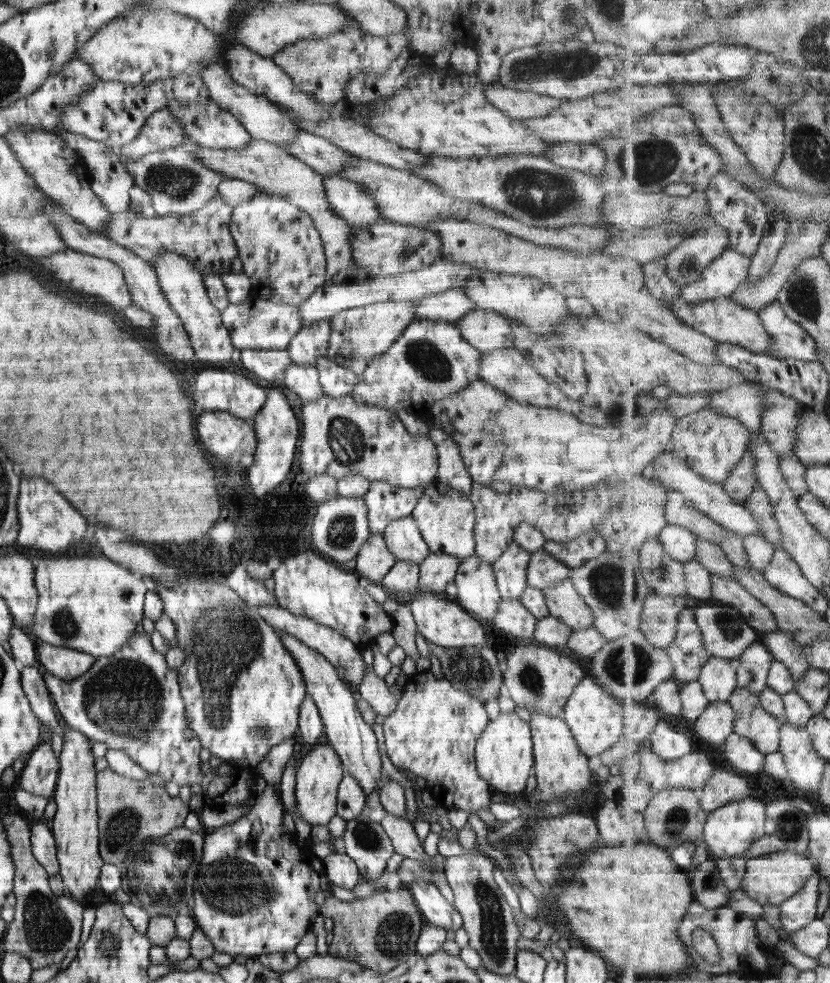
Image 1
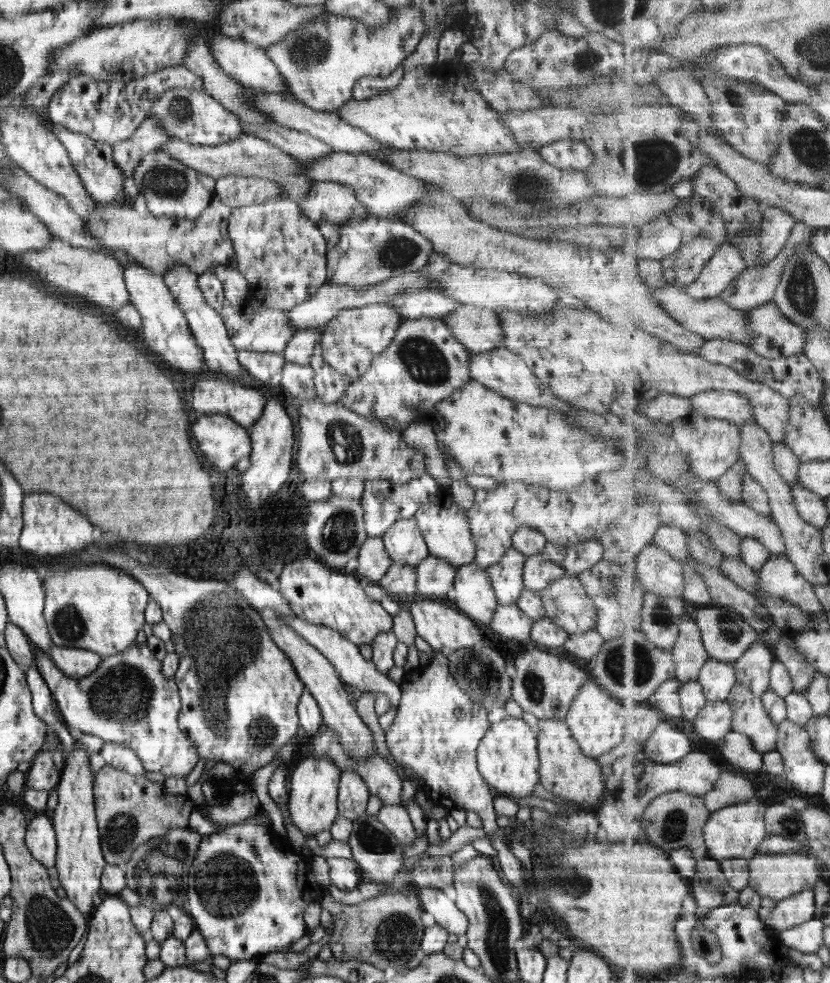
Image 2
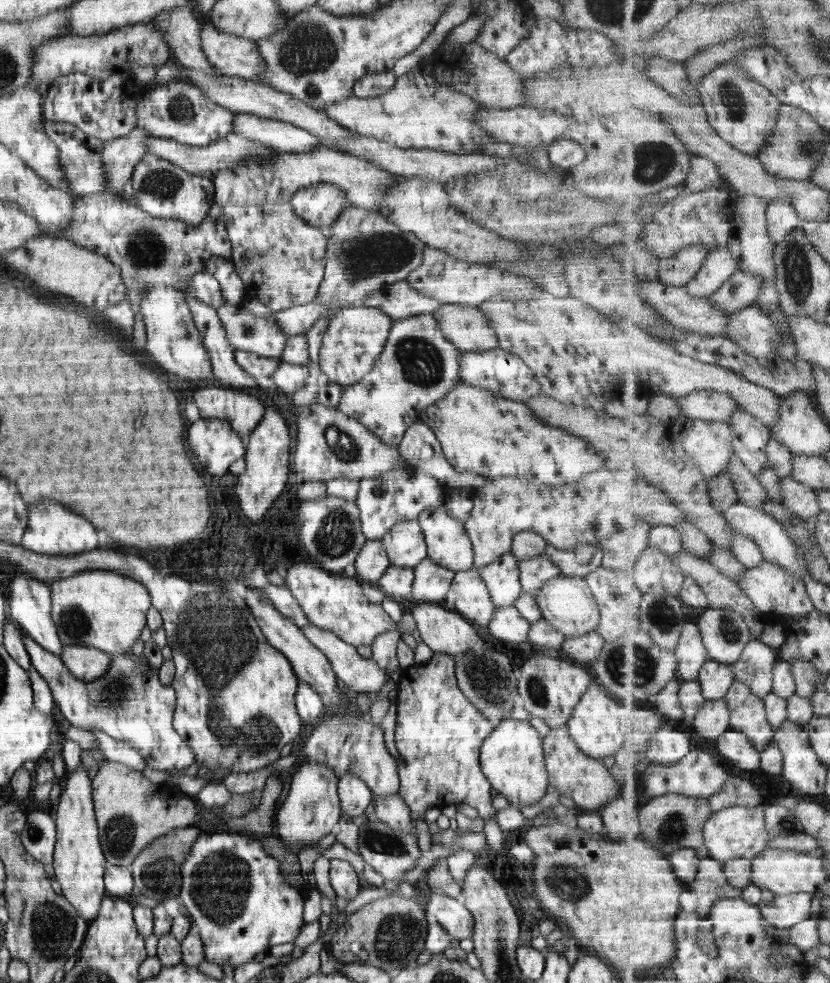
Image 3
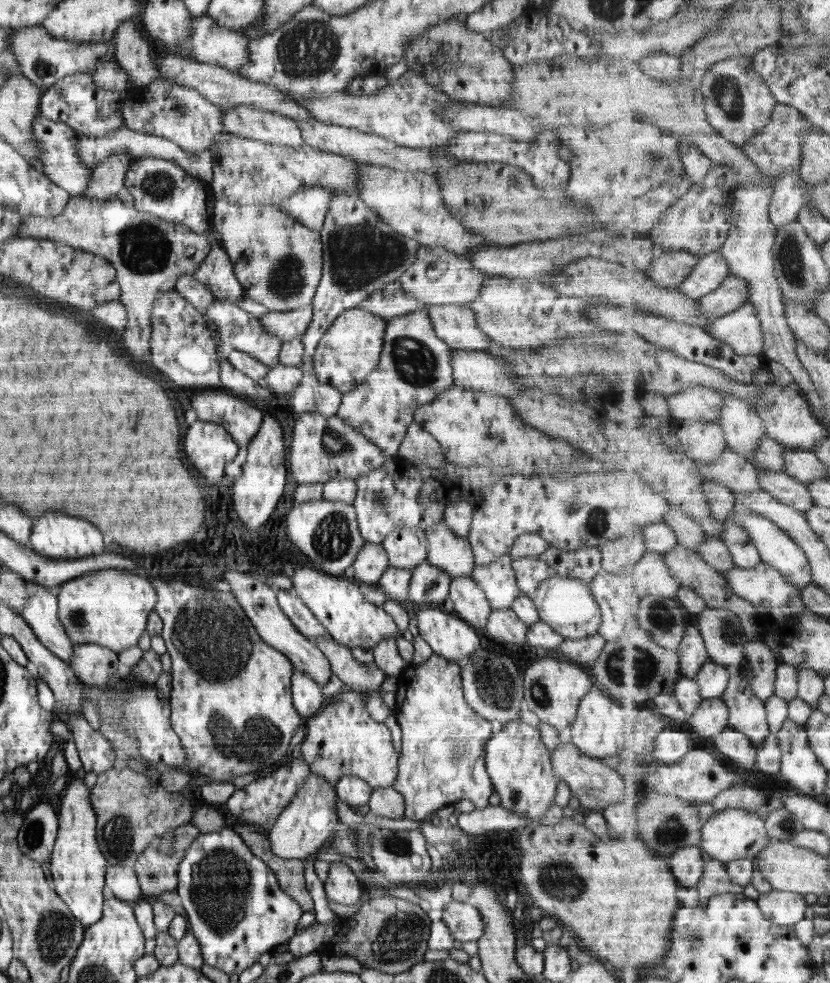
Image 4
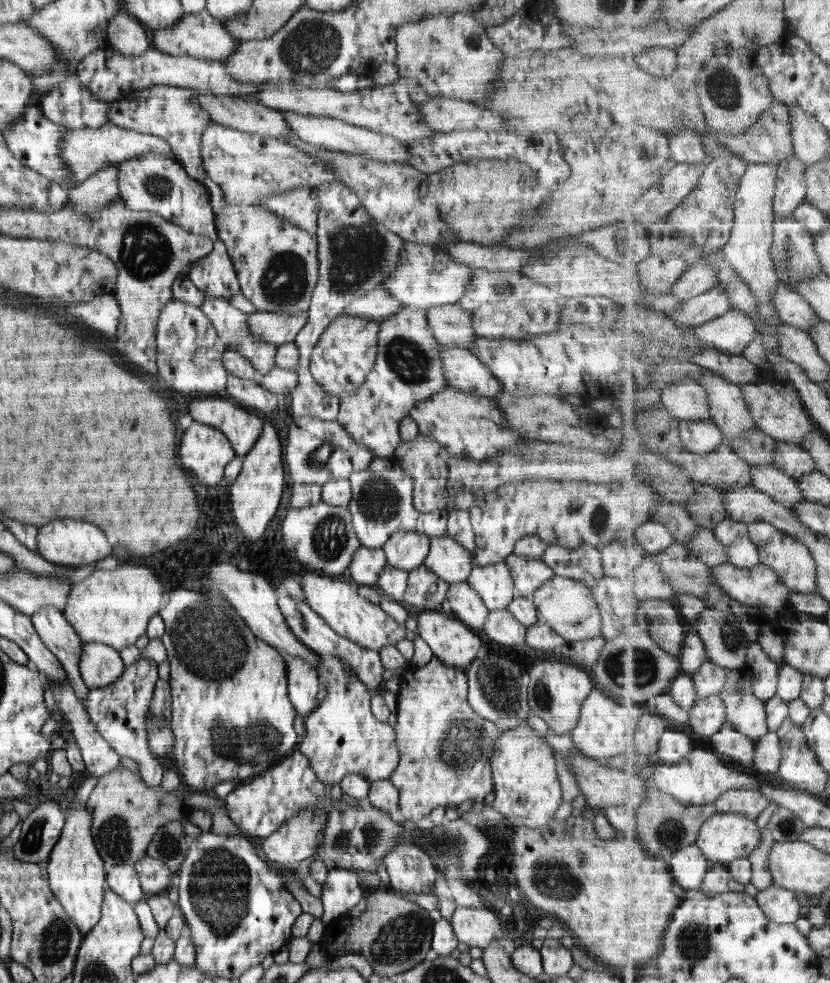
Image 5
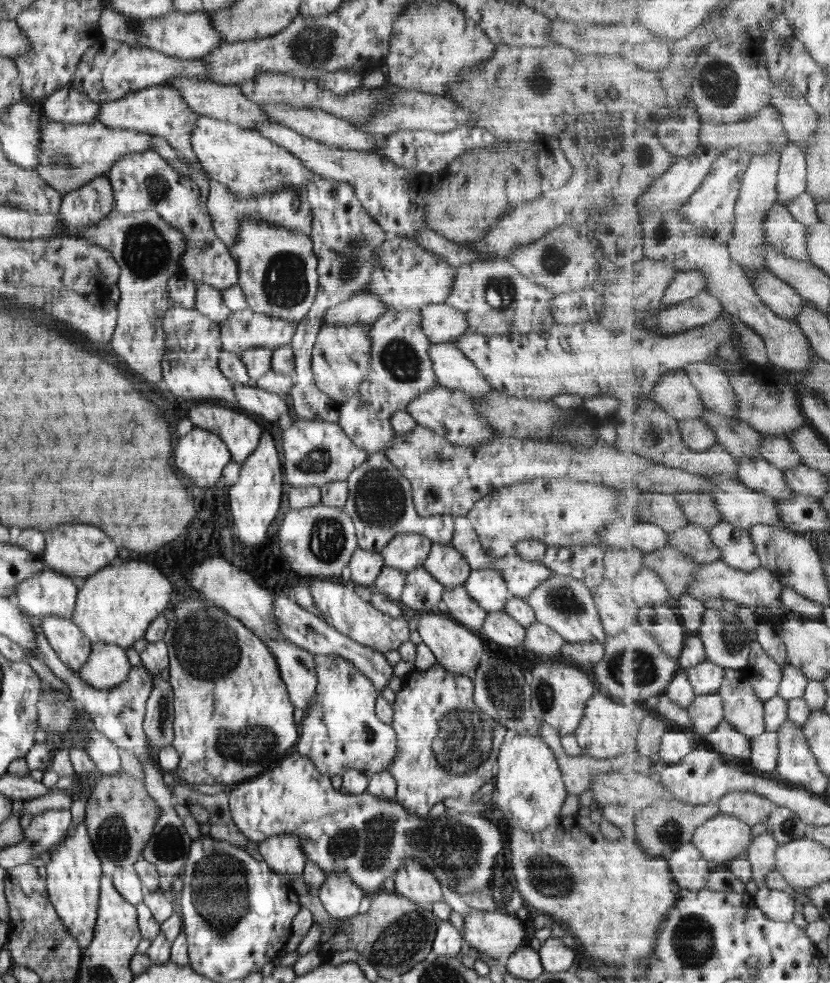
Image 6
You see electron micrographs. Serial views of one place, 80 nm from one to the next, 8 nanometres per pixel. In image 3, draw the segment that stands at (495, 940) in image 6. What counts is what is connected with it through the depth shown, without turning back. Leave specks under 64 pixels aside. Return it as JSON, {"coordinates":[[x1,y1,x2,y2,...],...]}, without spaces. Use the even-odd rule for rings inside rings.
{"coordinates":[[434,891,428,898,427,906,427,910,436,916,436,920,453,938,458,940,471,938,474,930,474,917,460,898]]}

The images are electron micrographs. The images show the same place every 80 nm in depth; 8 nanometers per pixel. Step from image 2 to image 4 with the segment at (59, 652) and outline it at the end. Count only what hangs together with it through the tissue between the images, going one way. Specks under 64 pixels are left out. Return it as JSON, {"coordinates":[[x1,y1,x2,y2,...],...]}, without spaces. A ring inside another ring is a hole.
{"coordinates":[[98,644,74,645,69,666,84,685,103,685,121,672,119,654]]}

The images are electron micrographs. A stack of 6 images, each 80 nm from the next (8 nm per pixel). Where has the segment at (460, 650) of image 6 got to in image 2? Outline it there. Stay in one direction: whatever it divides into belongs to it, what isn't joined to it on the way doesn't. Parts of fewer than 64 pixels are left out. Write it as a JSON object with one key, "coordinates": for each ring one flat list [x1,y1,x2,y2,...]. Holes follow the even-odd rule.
{"coordinates":[[414,598,409,611,412,613,418,636,428,642,434,652,439,652,440,648,455,651,474,647,474,644,480,642,480,629,476,627,476,623,445,600]]}

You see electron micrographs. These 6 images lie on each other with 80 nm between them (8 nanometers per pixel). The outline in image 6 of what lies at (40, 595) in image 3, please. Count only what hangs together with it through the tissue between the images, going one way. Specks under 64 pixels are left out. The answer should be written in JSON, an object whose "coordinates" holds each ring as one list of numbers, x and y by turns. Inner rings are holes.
{"coordinates":[[58,615,41,617,41,629,58,659,68,669,79,674,80,668,88,662,92,654,92,642,88,637,72,622,72,619]]}

